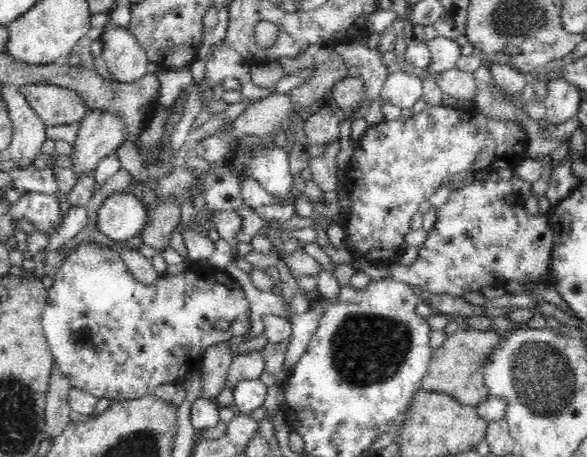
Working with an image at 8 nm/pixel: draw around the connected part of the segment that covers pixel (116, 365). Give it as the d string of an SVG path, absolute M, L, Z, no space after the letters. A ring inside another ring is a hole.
M88 241L81 243L74 251L71 251L54 274L53 283L47 290L47 304L42 316L42 327L50 346L54 364L59 367L63 376L72 386L67 398L71 410L78 415L92 415L100 398L116 398L118 401L138 399L147 396L147 394L154 395L155 389L159 388L161 384L172 382L179 385L203 363L205 352L209 346L223 342L223 340L230 340L233 336L248 336L247 334L251 332L251 306L249 305L249 299L245 297L244 288L238 283L233 271L220 270L207 266L205 263L196 262L177 275L160 276L157 285L146 286L137 281L129 272L125 261L121 259L120 253L97 242ZM216 320L227 320L230 322L230 327L226 331L220 330L215 327Z

